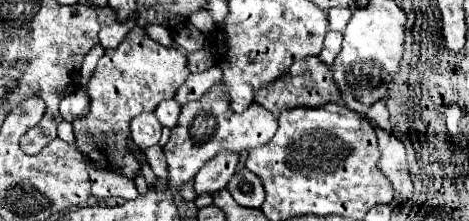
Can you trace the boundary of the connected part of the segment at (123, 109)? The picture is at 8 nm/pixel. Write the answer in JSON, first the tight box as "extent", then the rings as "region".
{"extent":[73,28,187,179],"region":[[[131,28],[117,48],[105,50],[105,56],[99,60],[89,82],[87,94],[91,98],[91,110],[85,118],[73,122],[79,148],[89,154],[95,166],[111,168],[133,179],[141,172],[141,166],[137,157],[127,150],[129,120],[137,116],[137,112],[153,112],[161,100],[173,98],[187,76],[187,58],[179,48],[161,46],[151,40],[143,28]]]}

